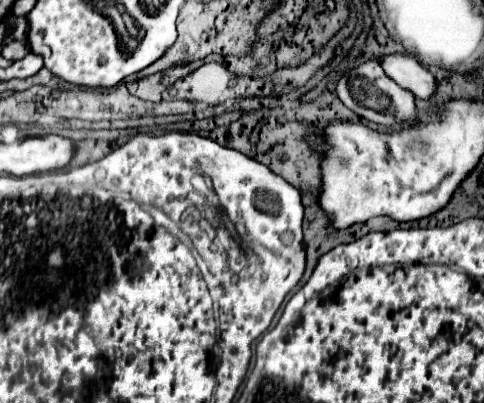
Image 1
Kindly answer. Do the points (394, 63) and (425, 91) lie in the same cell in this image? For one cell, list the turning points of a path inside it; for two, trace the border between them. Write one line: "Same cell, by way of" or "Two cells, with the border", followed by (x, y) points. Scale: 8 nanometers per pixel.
Same cell, by way of (411, 74)

